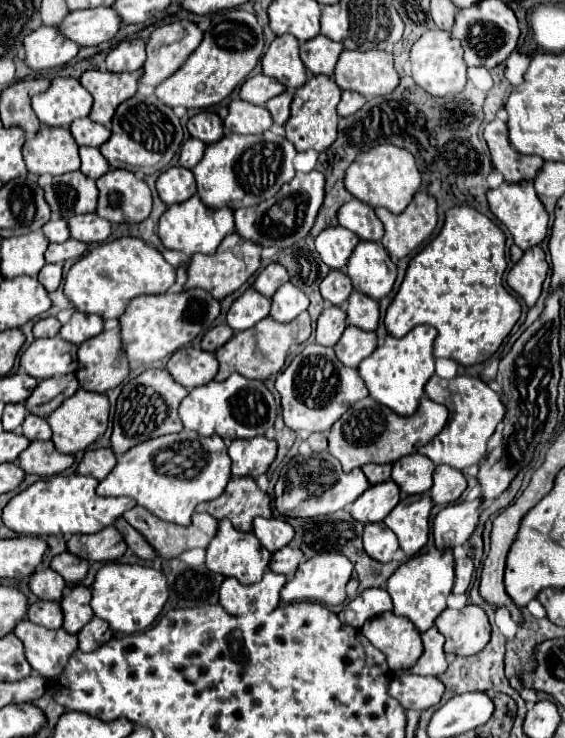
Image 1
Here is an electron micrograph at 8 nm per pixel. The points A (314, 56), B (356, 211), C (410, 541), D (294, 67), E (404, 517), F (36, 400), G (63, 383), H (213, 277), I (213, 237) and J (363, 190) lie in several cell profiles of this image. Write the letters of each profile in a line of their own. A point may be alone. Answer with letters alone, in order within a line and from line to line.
A
B
C E
D
F G
H
I
J

